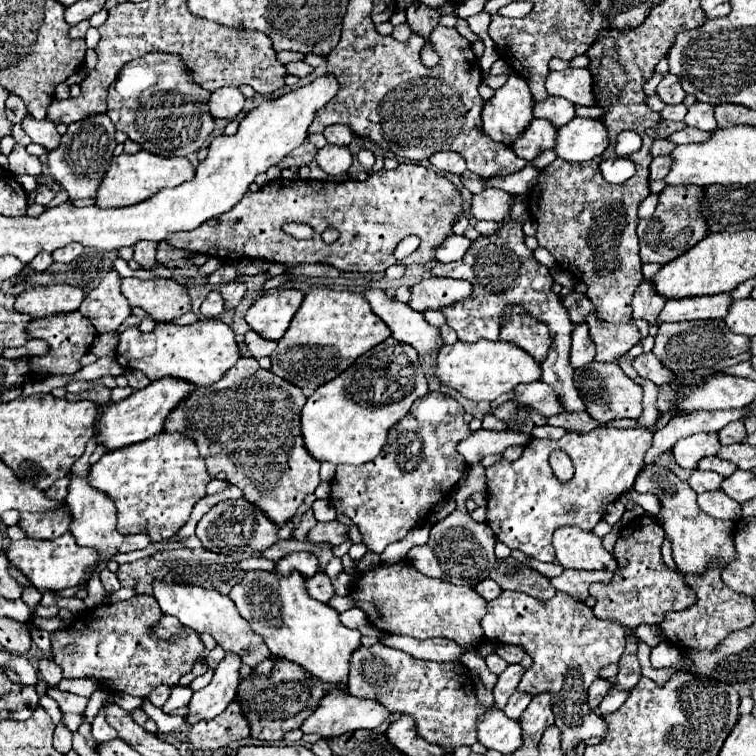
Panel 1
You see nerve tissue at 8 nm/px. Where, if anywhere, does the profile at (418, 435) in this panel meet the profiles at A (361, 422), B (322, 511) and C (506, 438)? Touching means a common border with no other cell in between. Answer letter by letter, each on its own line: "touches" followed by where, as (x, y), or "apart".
A: touches (386, 436)
B: touches (333, 506)
C: touches (459, 452)

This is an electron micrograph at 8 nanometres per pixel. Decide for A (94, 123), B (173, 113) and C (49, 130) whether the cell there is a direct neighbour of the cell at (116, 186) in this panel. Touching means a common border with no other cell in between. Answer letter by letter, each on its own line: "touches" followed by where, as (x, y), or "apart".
A: touches (103, 176)
B: touches (162, 156)
C: apart

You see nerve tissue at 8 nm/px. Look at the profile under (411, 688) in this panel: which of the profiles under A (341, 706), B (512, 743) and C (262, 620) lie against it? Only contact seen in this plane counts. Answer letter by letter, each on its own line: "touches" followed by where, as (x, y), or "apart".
A: touches (369, 699)
B: touches (477, 721)
C: touches (349, 667)

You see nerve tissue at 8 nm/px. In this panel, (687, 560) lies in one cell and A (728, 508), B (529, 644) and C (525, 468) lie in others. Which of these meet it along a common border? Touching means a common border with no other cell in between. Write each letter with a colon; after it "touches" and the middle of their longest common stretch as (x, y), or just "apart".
A: touches (709, 514)
B: apart
C: touches (638, 475)

